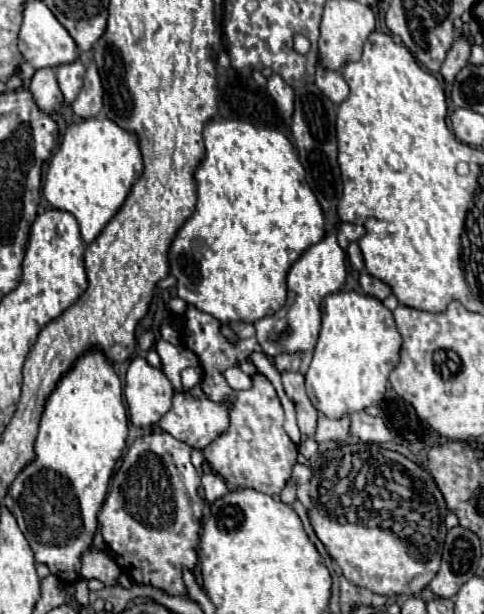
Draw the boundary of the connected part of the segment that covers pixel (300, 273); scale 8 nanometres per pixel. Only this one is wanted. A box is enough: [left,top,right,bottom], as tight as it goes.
[255,232,345,356]

